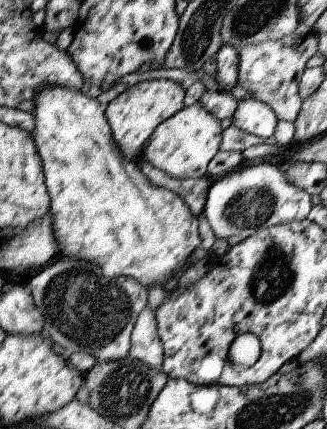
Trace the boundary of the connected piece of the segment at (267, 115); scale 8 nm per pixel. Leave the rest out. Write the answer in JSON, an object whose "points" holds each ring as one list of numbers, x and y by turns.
{"points":[[251,98,238,102,233,126,264,139,274,136,278,119,274,111,262,101]]}

